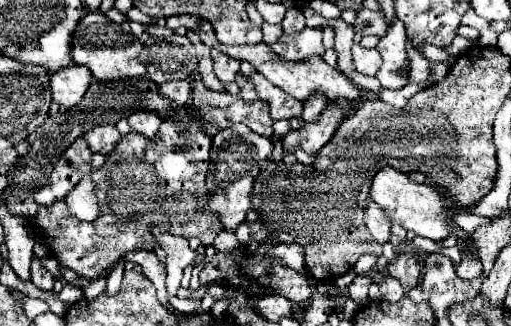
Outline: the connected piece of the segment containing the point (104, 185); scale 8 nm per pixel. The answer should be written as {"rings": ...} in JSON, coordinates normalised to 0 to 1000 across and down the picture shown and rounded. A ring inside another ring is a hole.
{"rings":[[[327,359],[315,377],[303,426],[288,426],[256,402],[241,420],[233,451],[225,451],[225,463],[209,482],[205,506],[182,525],[190,531],[186,567],[190,567],[190,604],[194,604],[194,641],[198,641],[198,660],[186,684],[162,684],[147,672],[135,653],[131,629],[123,629],[123,617],[104,623],[96,641],[76,641],[65,684],[72,709],[80,709],[78,718],[100,764],[100,776],[119,807],[139,819],[155,850],[170,850],[170,856],[190,856],[202,837],[209,844],[217,819],[225,819],[233,794],[241,794],[245,776],[252,770],[276,770],[276,764],[295,770],[303,745],[303,727],[295,721],[295,696],[307,696],[307,690],[315,709],[327,709],[362,733],[386,727],[393,733],[397,752],[409,752],[417,745],[421,721],[432,702],[421,647],[413,647],[409,635],[413,598],[401,574],[401,543],[409,525],[409,451],[413,451],[413,408],[405,408],[401,390],[374,377],[366,402],[354,402],[342,383],[339,359]]]}

